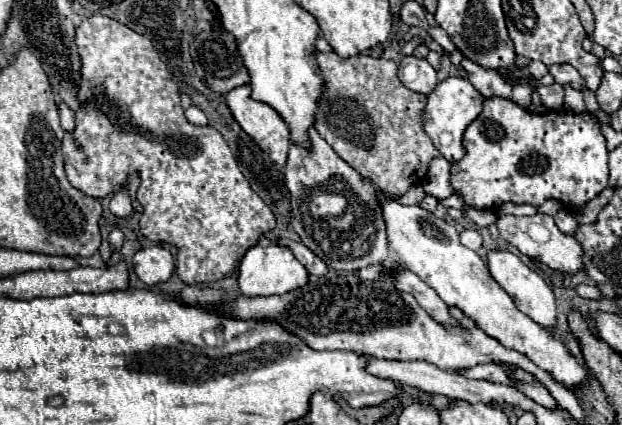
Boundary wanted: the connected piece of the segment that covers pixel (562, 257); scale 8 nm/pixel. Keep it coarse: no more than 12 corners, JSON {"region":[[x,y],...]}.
{"region":[[547,214],[499,216],[499,234],[563,274],[583,250]]}

